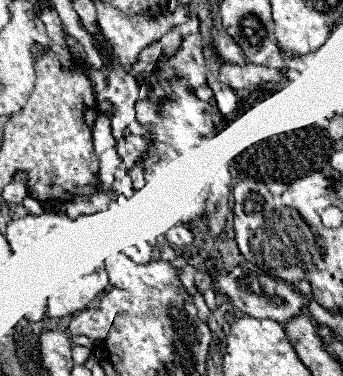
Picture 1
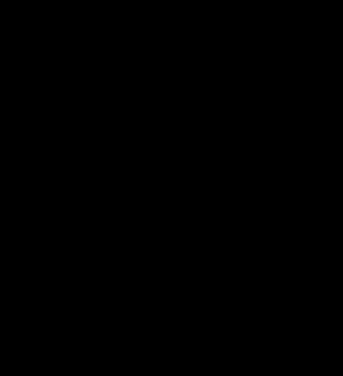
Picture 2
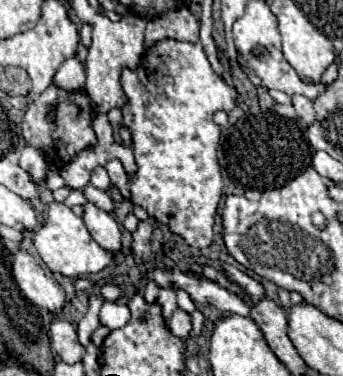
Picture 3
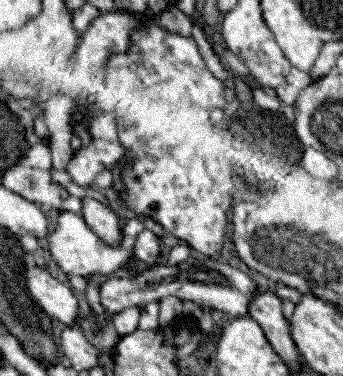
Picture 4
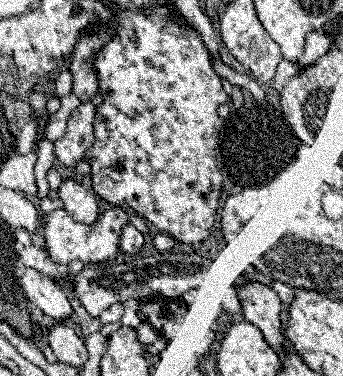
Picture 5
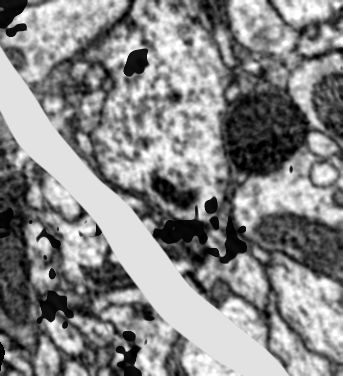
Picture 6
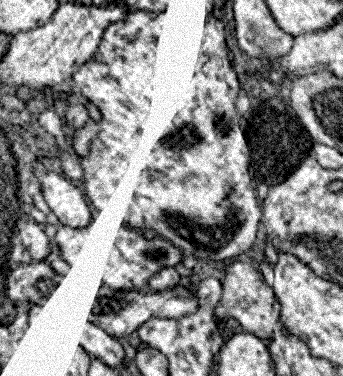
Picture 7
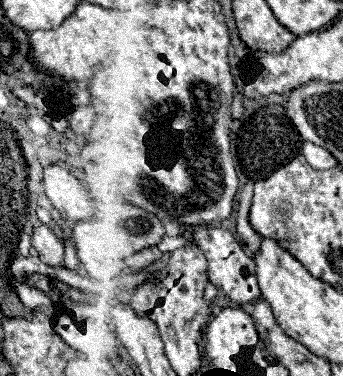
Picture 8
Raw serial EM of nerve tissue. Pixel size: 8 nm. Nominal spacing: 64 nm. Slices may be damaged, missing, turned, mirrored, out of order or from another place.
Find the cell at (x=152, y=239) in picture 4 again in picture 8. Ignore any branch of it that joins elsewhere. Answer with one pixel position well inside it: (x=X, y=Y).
(x=139, y=263)

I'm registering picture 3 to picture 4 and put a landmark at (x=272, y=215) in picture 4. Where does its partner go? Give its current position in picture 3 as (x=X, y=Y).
(x=265, y=213)

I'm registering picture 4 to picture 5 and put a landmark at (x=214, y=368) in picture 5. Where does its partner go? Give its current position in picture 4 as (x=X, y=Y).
(x=212, y=364)

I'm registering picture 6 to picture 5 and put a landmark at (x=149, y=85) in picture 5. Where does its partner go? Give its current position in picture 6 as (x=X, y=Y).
(x=158, y=71)

